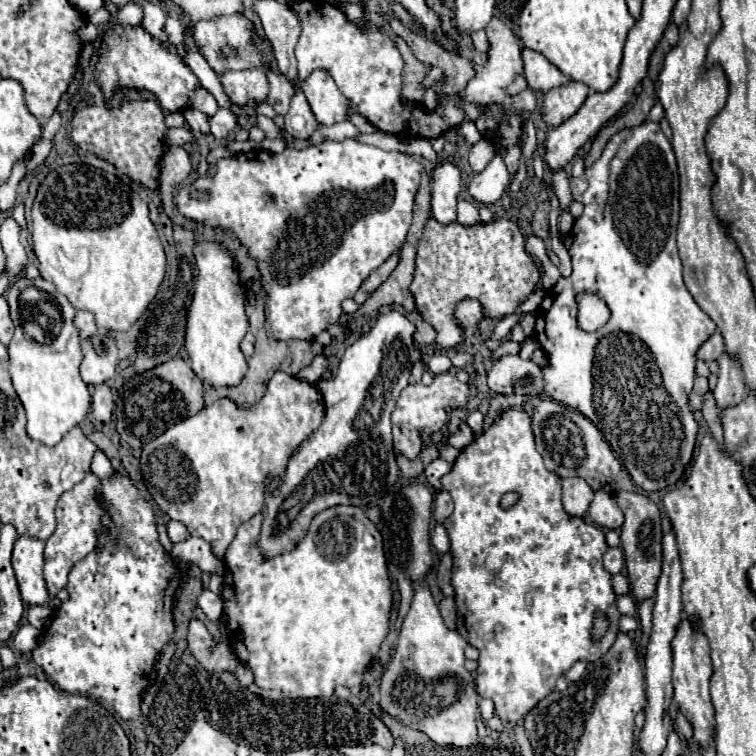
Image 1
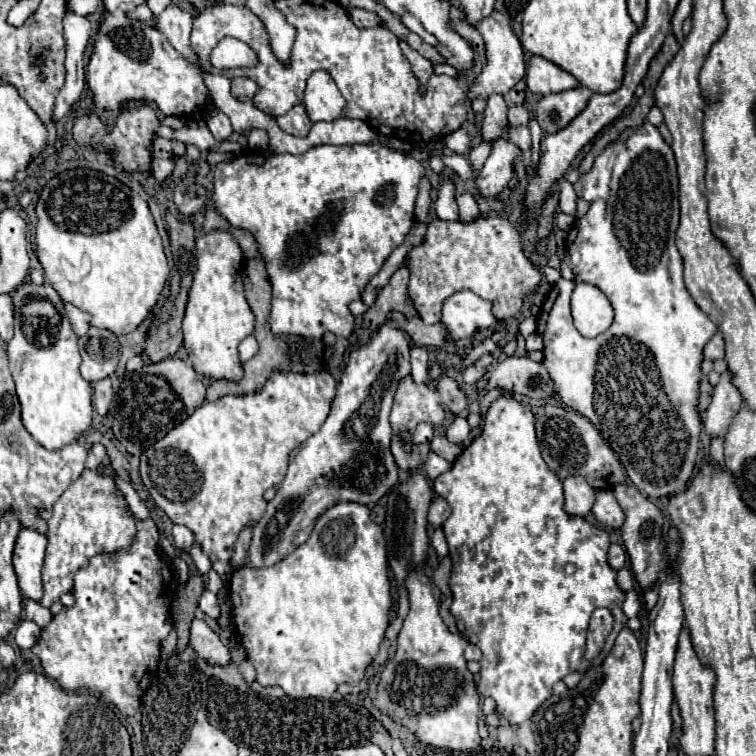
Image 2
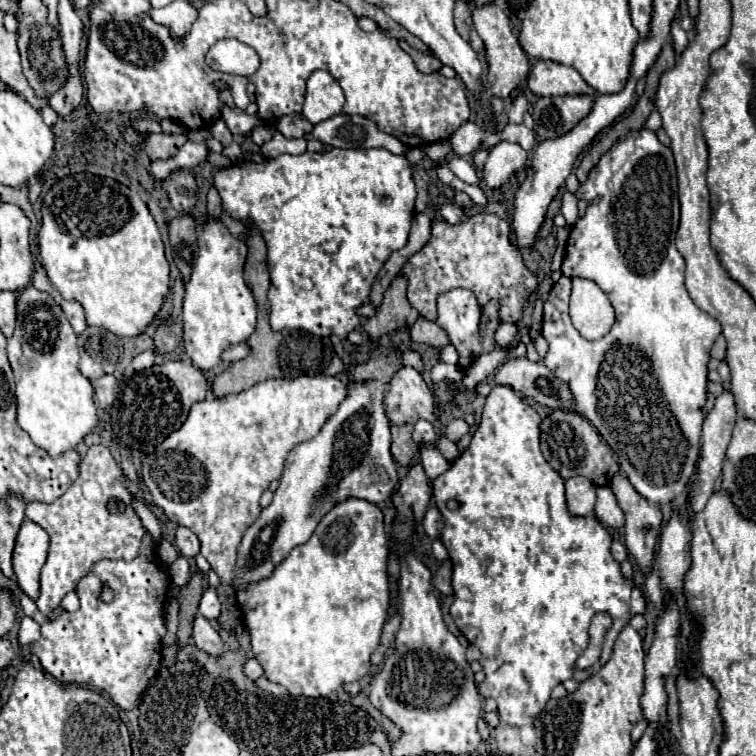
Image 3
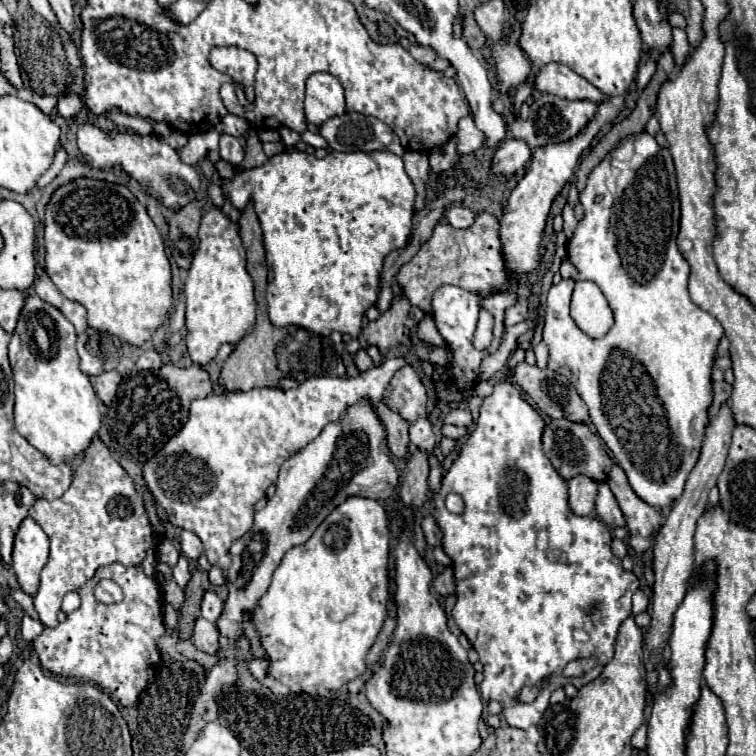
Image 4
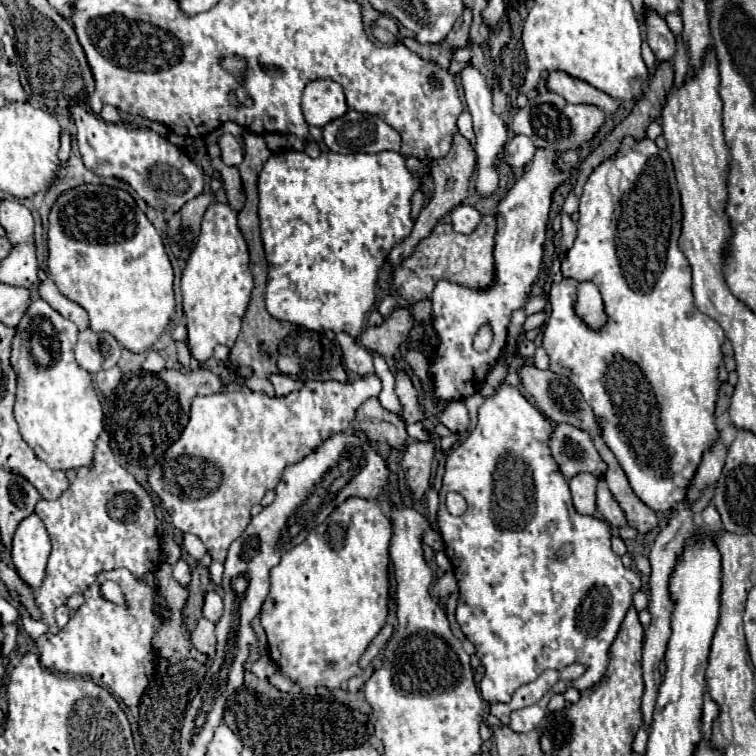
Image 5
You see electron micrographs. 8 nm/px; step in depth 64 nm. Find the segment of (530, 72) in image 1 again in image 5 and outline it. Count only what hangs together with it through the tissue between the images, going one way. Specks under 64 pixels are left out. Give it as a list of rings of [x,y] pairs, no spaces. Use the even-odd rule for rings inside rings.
[[[550,72],[546,86],[572,104],[592,104],[602,108],[606,114],[614,114],[618,110],[618,102],[612,96],[600,92],[588,82],[568,76],[566,72]]]

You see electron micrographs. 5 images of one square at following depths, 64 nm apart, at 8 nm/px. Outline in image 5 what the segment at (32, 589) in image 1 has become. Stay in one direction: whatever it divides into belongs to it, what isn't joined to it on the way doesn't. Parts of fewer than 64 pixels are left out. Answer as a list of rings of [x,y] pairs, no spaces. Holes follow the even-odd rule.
[[[32,514],[24,518],[14,532],[12,562],[22,580],[34,590],[38,590],[46,578],[48,556],[50,556],[50,534],[44,522],[36,514]]]

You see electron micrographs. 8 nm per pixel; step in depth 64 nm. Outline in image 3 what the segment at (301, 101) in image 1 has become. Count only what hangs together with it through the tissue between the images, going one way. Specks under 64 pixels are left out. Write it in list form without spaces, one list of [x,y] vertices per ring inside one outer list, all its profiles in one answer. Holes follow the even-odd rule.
[[[284,116],[284,120],[278,120],[276,128],[286,138],[302,138],[306,132],[312,132],[314,126],[308,120],[304,120],[304,116],[296,116],[296,120],[292,120],[290,116]]]

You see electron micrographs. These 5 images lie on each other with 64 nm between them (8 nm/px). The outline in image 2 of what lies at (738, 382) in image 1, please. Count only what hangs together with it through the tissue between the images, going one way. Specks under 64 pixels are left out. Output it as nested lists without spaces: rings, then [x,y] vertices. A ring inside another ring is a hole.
[[[726,372],[720,376],[720,382],[716,384],[710,408],[702,414],[704,430],[710,440],[714,440],[714,438],[724,440],[724,436],[732,424],[732,418],[736,416],[740,406],[742,406],[742,398],[732,384],[730,372]]]

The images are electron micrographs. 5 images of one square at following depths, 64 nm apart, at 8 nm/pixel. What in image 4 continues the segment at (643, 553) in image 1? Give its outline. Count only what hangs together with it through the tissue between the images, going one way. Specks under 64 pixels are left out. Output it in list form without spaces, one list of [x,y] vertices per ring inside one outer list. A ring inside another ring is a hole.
[[[614,464],[608,474],[608,486],[614,492],[620,510],[624,512],[626,526],[630,530],[630,544],[636,552],[644,552],[650,548],[652,534],[660,528],[662,516],[656,508],[648,506],[644,500],[640,500],[634,490],[628,484],[628,478],[624,470]]]

